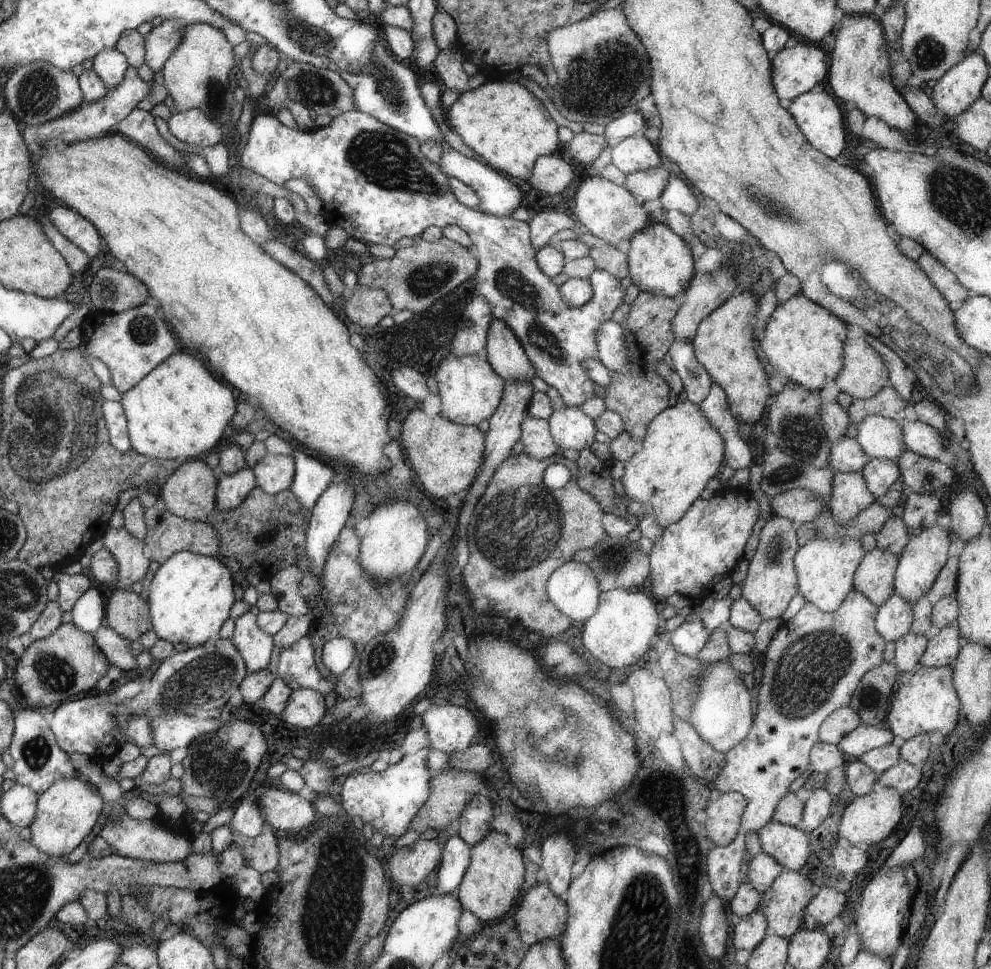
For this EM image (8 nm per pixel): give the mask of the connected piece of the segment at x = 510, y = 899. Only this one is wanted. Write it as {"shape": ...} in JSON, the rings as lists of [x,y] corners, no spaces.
{"shape":[[[489,830],[485,834],[485,840],[479,840],[475,846],[471,846],[469,868],[465,870],[455,896],[461,902],[461,908],[471,912],[481,924],[493,924],[513,912],[515,900],[521,894],[523,876],[523,854],[517,848],[509,846],[505,834]]]}

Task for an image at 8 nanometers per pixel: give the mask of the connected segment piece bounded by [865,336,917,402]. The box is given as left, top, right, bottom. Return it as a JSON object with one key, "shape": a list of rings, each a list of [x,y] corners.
{"shape":[[[867,336],[865,340],[869,340],[871,344],[871,350],[875,350],[885,368],[887,368],[887,376],[889,376],[889,386],[903,398],[903,402],[907,402],[911,398],[911,390],[913,390],[913,384],[915,384],[915,378],[917,378],[917,372],[913,368],[907,368],[903,358],[901,356],[895,356],[887,346],[883,346],[877,338],[871,338]]]}

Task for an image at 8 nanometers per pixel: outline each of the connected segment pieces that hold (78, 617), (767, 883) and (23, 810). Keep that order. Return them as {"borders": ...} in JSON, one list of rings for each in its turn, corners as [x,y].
{"borders":[[[[95,588],[85,590],[71,608],[71,622],[83,634],[97,632],[103,622],[103,598]]],[[[759,852],[751,862],[747,860],[743,874],[747,874],[747,884],[761,896],[763,892],[767,892],[767,888],[771,888],[771,882],[781,870],[783,868],[771,856]]],[[[13,786],[1,794],[1,814],[13,828],[29,828],[37,818],[37,800],[39,796],[27,786]]]]}

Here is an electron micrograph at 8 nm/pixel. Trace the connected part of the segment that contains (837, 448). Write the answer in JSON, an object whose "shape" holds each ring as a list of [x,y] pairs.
{"shape":[[[841,438],[841,440],[835,440],[833,444],[829,444],[827,462],[833,472],[841,472],[841,474],[859,472],[861,474],[867,460],[869,458],[861,452],[859,444],[851,438]]]}

